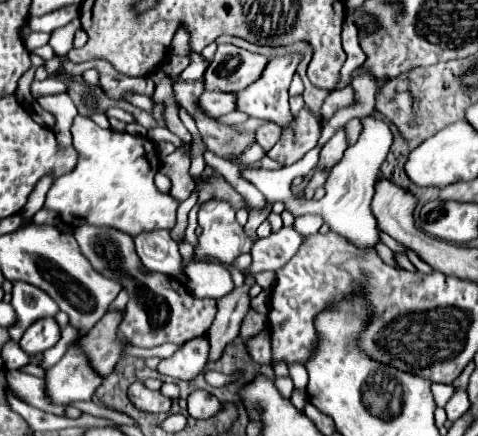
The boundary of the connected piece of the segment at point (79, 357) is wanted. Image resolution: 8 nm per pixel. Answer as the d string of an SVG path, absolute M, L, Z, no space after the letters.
M72 344L62 360L46 372L44 390L52 404L68 406L78 400L90 400L102 378L94 374L86 356Z

